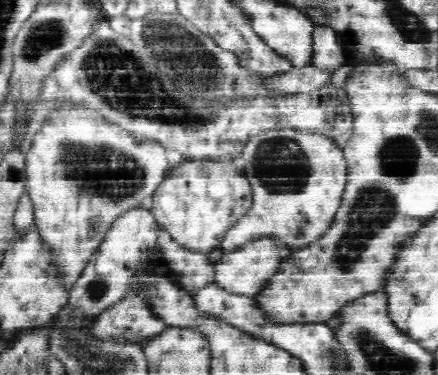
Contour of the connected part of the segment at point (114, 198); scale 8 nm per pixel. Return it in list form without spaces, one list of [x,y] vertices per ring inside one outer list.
[[[64,96],[54,102],[24,155],[24,182],[25,192],[34,203],[34,219],[37,219],[41,236],[58,252],[66,279],[69,279],[66,284],[71,288],[115,219],[139,205],[145,197],[153,196],[159,184],[165,181],[167,149],[157,139],[137,136],[119,125],[113,125],[84,101]]]

